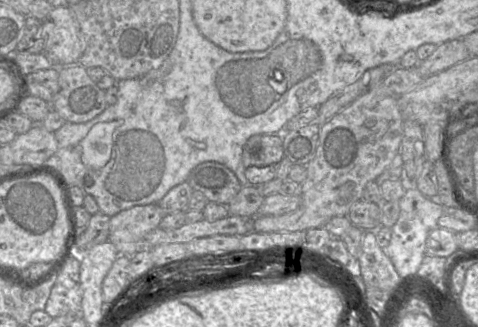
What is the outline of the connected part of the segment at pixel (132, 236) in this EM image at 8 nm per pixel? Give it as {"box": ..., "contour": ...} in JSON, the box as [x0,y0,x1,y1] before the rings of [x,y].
{"box":[109,203,164,255],"contour":[[[158,203],[134,206],[110,218],[109,239],[119,255],[136,253],[136,242],[159,227],[164,212]]]}

